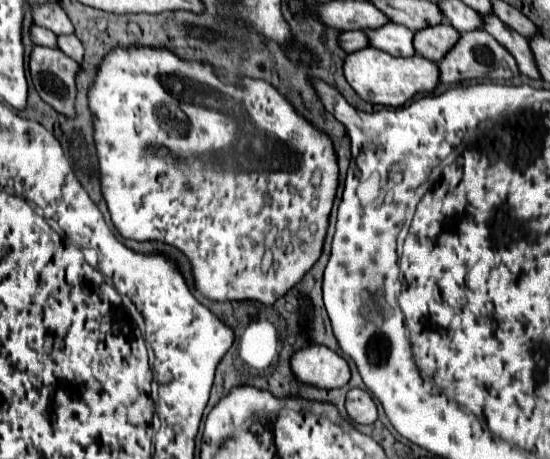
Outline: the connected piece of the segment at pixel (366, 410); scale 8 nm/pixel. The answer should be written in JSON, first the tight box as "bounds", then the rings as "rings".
{"bounds":[345,388,377,424],"rings":[[[353,388],[347,392],[345,410],[355,424],[373,424],[377,420],[377,406],[371,394],[359,388]]]}

